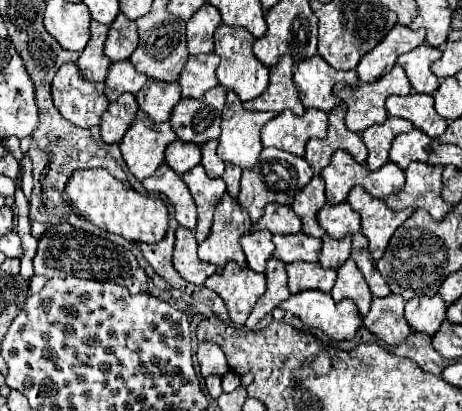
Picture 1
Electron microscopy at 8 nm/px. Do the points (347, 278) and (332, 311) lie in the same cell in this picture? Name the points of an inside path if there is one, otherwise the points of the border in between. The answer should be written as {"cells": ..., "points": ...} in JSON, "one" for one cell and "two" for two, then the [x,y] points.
{"cells":"two","points":[[330,293],[334,302],[351,300],[356,305],[358,314],[363,317]]}

